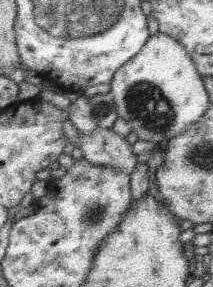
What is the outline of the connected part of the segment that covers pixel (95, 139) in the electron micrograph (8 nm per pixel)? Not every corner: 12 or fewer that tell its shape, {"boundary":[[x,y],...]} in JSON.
{"boundary":[[112,127],[79,132],[83,157],[129,174],[136,157]]}

